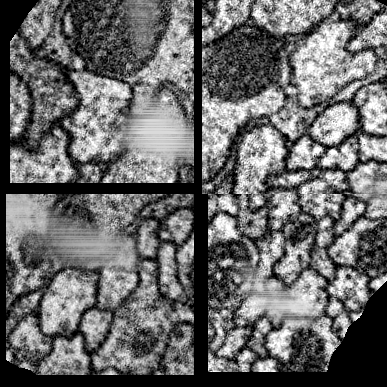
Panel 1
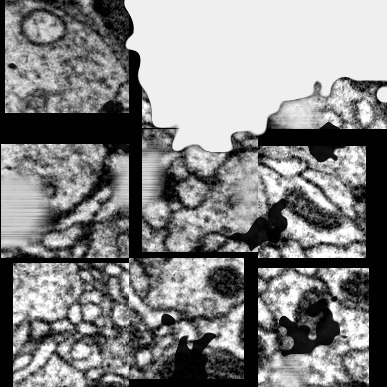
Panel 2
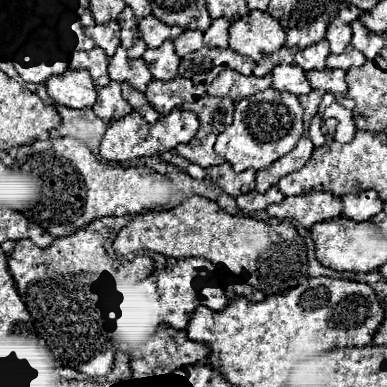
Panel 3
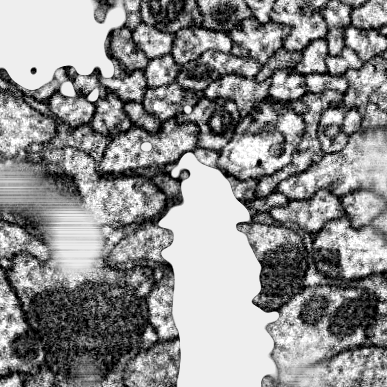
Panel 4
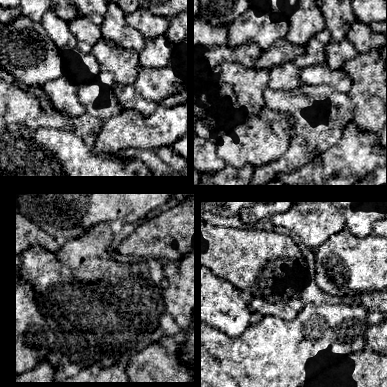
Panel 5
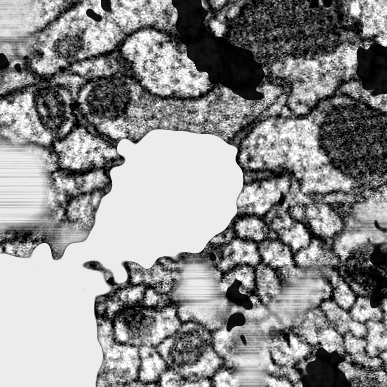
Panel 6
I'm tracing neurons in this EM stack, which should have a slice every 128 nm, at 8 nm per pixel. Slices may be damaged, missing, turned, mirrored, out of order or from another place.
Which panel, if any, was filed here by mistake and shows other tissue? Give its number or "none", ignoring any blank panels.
2

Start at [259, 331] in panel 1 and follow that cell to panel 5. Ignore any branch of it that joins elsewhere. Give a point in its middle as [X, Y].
[315, 55]

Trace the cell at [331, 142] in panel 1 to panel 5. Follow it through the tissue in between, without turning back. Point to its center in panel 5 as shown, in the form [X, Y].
[63, 93]

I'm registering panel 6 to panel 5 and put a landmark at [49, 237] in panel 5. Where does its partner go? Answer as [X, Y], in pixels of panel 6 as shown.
[342, 92]

